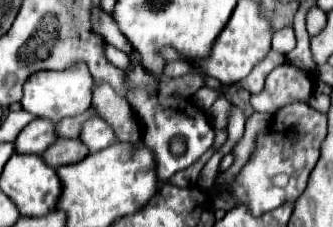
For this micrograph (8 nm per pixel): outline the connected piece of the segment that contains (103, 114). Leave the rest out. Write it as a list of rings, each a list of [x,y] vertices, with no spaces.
[[[97,83],[93,85],[91,107],[95,109],[97,117],[105,119],[113,127],[113,131],[117,131],[117,143],[139,145],[141,135],[139,135],[139,127],[131,111],[131,105],[127,103],[127,99],[113,95],[113,89],[109,87],[109,83],[101,83],[101,87],[97,87]]]

